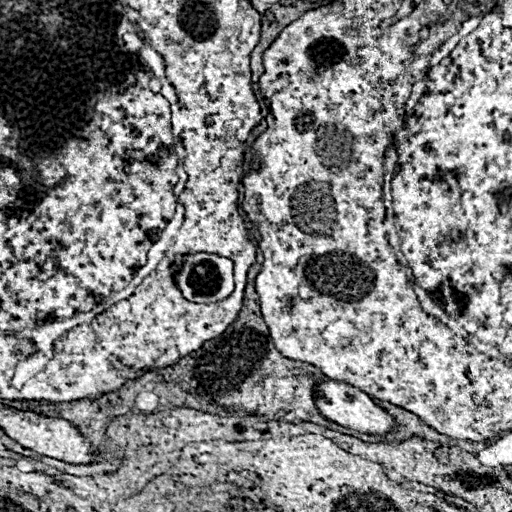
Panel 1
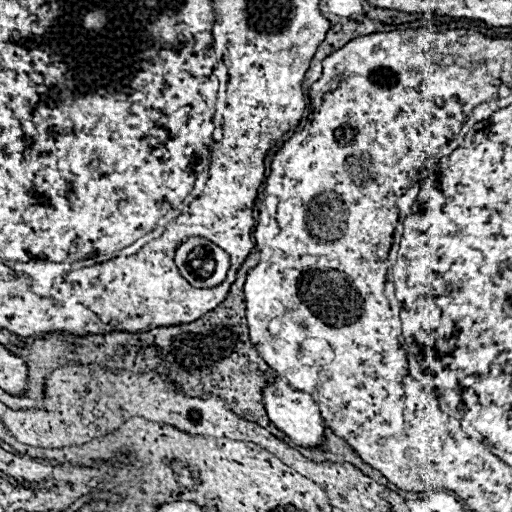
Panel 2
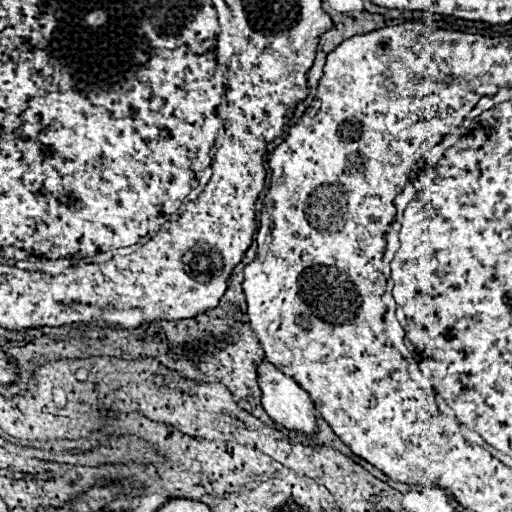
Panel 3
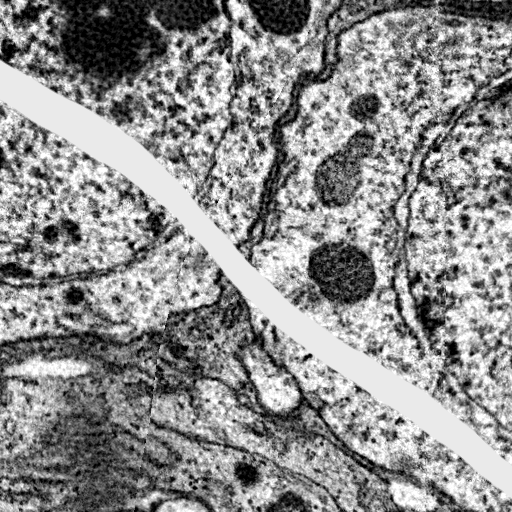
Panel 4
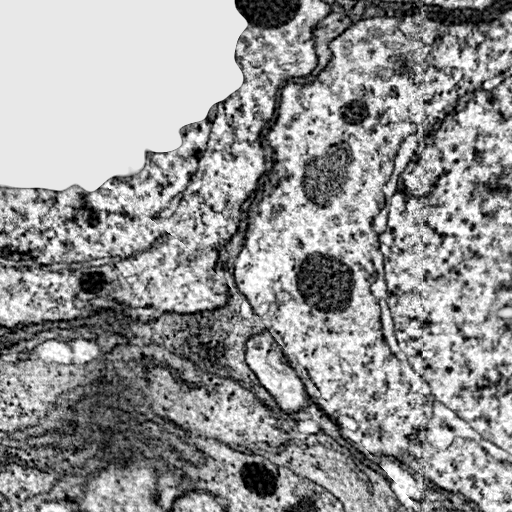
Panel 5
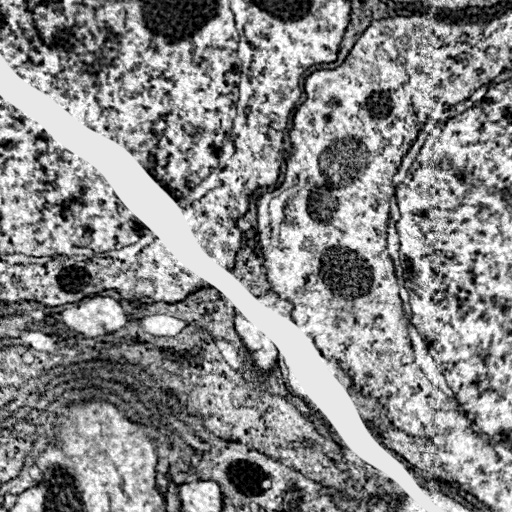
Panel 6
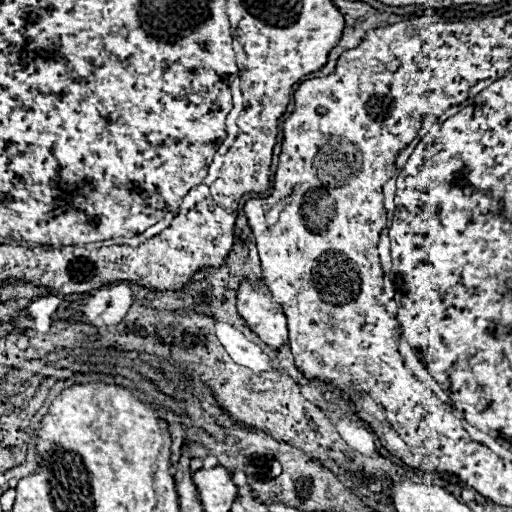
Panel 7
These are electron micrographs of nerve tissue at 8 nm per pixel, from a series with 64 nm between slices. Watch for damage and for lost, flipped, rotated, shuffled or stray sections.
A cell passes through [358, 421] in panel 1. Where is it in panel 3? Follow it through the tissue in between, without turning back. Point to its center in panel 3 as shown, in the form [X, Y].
[290, 406]

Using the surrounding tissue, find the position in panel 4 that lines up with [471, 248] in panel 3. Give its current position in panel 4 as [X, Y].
[487, 220]

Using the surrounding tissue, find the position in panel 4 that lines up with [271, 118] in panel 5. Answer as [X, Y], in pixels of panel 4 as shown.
[288, 106]

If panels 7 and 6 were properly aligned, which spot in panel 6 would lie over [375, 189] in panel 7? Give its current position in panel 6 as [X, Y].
[380, 184]

